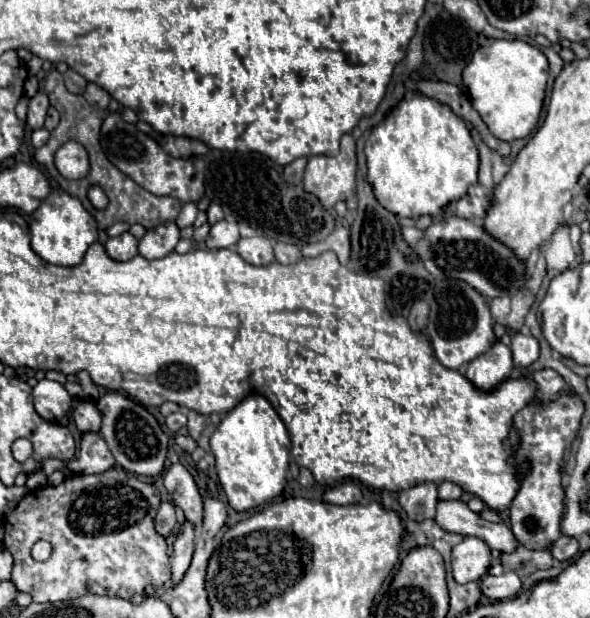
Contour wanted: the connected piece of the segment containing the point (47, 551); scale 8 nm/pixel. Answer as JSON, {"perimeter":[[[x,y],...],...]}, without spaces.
{"perimeter":[[[42,541],[37,542],[31,551],[31,554],[34,559],[36,560],[42,560],[44,558],[50,557],[52,553],[52,547],[48,542]]]}

